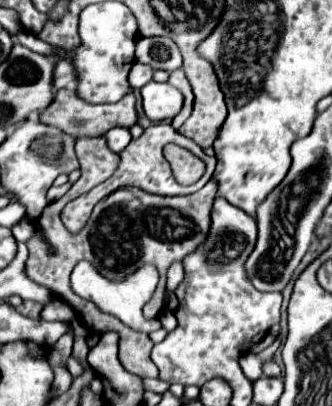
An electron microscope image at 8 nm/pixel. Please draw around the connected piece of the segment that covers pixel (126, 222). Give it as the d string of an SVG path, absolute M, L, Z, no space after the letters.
M103 136L99 138L79 138L75 142L75 152L81 164L81 178L71 186L71 190L61 196L59 200L47 204L43 214L39 216L39 228L43 230L45 238L49 244L53 244L55 254L47 252L47 246L37 234L27 242L29 246L29 260L27 260L27 276L49 288L55 296L63 298L65 302L75 308L75 312L83 318L87 328L91 332L105 332L105 330L115 330L119 332L119 362L129 370L131 374L139 378L155 378L157 376L157 366L151 362L149 354L153 348L153 342L147 334L135 332L111 314L101 312L93 302L79 298L69 284L69 274L73 266L79 260L91 260L95 266L143 266L143 264L153 264L159 274L159 286L155 290L155 296L145 304L143 314L145 318L157 318L165 306L165 280L167 280L167 270L173 262L181 262L191 250L197 250L205 240L207 240L207 230L211 226L211 206L217 194L217 186L213 180L209 180L201 190L189 196L155 196L139 188L119 188L113 194L109 194L105 200L101 200L85 228L79 232L71 234L63 222L61 222L61 210L65 208L67 202L73 198L89 192L103 180L107 180L119 166L119 156L107 148L107 142Z

